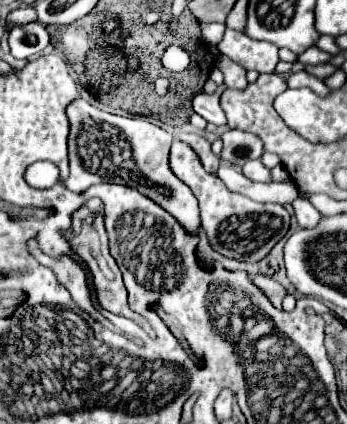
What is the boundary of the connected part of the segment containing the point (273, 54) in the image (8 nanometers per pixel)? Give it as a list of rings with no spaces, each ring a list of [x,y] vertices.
[[[226,28],[217,49],[221,55],[229,57],[233,63],[247,71],[255,69],[259,73],[273,73],[279,62],[279,49],[276,45],[252,39],[230,28]]]

